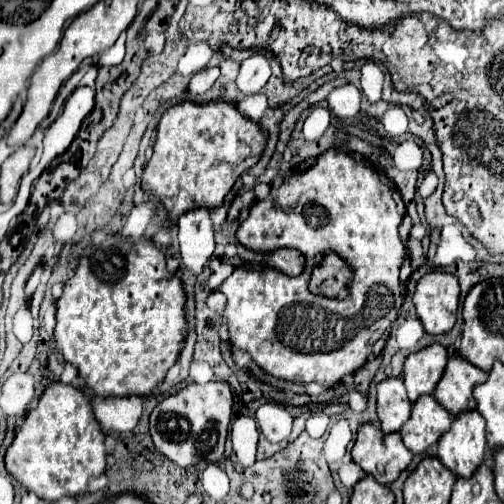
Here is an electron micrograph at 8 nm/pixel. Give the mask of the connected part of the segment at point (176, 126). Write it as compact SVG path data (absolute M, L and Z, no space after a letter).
M186 100L162 114L154 154L142 176L142 188L162 200L170 220L178 220L184 212L200 206L212 210L222 206L236 178L258 162L264 148L266 130L242 116L230 102L212 100L200 106Z

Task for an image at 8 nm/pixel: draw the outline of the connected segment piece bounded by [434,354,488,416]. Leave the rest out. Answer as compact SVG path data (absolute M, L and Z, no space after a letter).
M458 354L448 360L446 372L436 386L434 398L440 406L444 406L452 416L458 416L466 410L476 410L474 400L474 386L484 382L488 372L472 366L470 362L462 360Z

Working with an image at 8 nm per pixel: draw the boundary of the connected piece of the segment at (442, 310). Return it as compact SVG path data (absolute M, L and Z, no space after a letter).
M446 272L426 274L414 292L414 308L428 334L446 334L456 324L460 286L458 278Z

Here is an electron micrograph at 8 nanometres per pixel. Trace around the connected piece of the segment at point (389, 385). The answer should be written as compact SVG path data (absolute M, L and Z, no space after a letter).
M386 378L378 384L378 420L384 434L398 432L410 418L410 400L402 378Z

